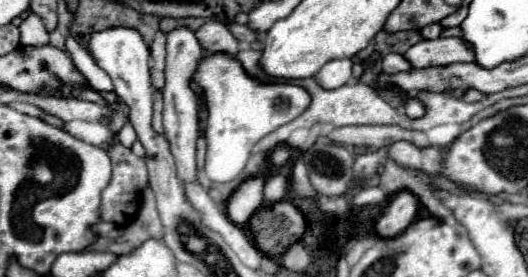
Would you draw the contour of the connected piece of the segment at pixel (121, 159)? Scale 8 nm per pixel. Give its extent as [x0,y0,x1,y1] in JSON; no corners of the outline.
[100,142,148,228]

